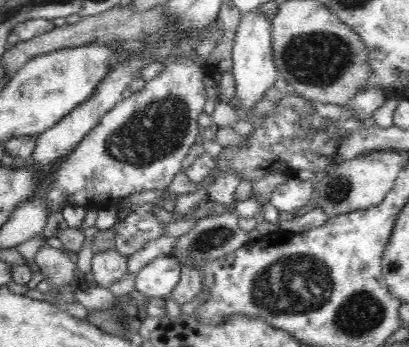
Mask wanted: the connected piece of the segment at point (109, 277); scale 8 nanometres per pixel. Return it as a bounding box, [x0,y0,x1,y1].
[92,249,127,288]

